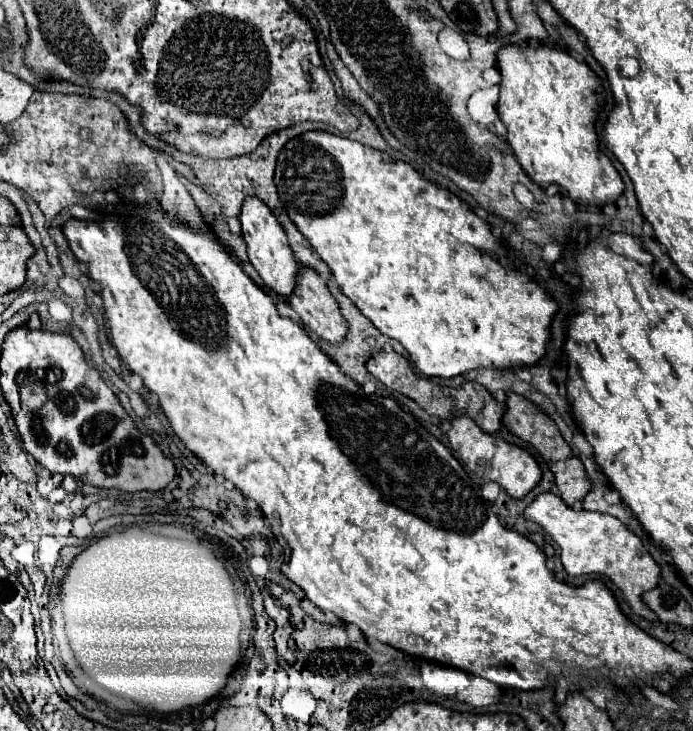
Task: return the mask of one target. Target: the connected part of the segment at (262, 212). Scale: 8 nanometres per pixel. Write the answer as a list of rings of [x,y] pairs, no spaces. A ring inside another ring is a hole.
[[[246,197],[240,211],[240,223],[242,223],[242,237],[248,247],[248,259],[262,277],[264,285],[272,287],[276,293],[288,297],[296,285],[296,275],[300,271],[298,261],[292,255],[292,249],[288,245],[286,233],[274,213],[258,199],[258,197]]]

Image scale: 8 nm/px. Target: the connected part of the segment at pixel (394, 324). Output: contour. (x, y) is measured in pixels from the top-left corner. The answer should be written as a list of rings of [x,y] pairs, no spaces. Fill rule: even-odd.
[[[308,131],[302,133],[294,139],[290,139],[284,149],[278,155],[276,163],[276,173],[274,173],[274,183],[278,189],[278,197],[284,203],[286,213],[290,219],[296,223],[300,233],[308,237],[310,245],[314,251],[320,255],[320,259],[330,267],[336,283],[340,285],[342,293],[388,337],[400,341],[404,349],[410,353],[414,365],[428,377],[454,377],[478,367],[488,367],[488,369],[510,369],[514,365],[524,367],[538,363],[544,357],[546,351],[546,341],[550,337],[548,325],[552,315],[556,313],[556,303],[546,295],[542,287],[538,287],[534,281],[530,281],[528,275],[522,275],[508,263],[508,269],[504,261],[508,261],[500,239],[496,239],[484,219],[480,219],[464,201],[460,201],[454,193],[448,189],[440,189],[434,183],[426,181],[418,171],[414,171],[408,163],[392,159],[388,153],[382,153],[378,149],[372,149],[368,145],[362,145],[358,141],[342,139],[338,135],[326,133],[326,131]]]

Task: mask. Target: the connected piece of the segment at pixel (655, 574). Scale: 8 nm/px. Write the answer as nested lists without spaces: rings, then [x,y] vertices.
[[[546,491],[540,493],[522,513],[526,521],[532,521],[540,525],[560,547],[560,561],[568,575],[604,575],[610,577],[610,581],[622,591],[630,611],[634,615],[640,615],[648,621],[658,621],[658,617],[642,605],[640,595],[644,591],[654,589],[660,581],[660,567],[650,557],[650,553],[644,549],[642,541],[626,529],[624,523],[620,523],[612,515],[602,513],[590,513],[590,511],[574,511],[568,507],[558,495]]]

